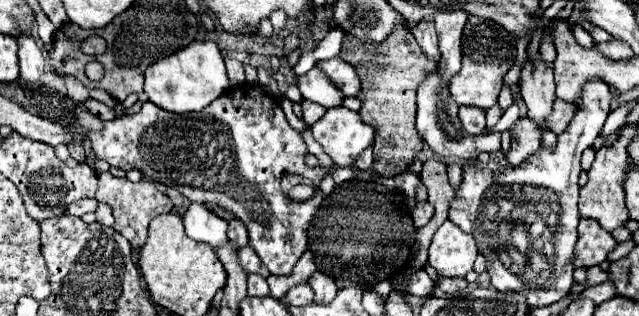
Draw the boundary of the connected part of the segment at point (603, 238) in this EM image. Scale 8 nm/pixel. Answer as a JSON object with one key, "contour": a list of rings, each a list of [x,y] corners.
{"contour":[[[581,218],[579,224],[579,242],[575,248],[575,268],[577,266],[595,266],[605,262],[607,254],[613,252],[619,246],[619,242],[611,236],[611,232],[605,232],[597,220]]]}

